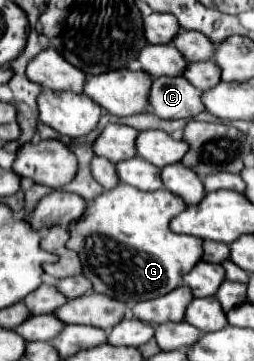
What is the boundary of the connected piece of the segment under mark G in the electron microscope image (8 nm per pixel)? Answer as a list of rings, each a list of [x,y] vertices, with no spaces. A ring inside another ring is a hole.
[[[117,184],[113,190],[103,192],[91,204],[87,204],[85,214],[73,224],[69,224],[67,248],[79,254],[83,264],[83,274],[93,284],[93,292],[101,292],[109,298],[129,304],[163,296],[173,288],[177,288],[183,276],[201,260],[203,240],[185,234],[173,234],[169,230],[169,220],[179,212],[183,212],[185,208],[187,208],[185,202],[179,200],[179,196],[173,196],[165,188],[155,192],[143,192],[129,184]]]

